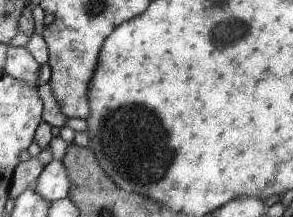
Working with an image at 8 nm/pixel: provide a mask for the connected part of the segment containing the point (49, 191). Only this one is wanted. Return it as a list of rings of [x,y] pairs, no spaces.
[[[54,159],[48,163],[41,175],[35,179],[37,195],[41,195],[45,201],[55,201],[67,198],[73,184],[69,181],[68,168],[61,160]]]

